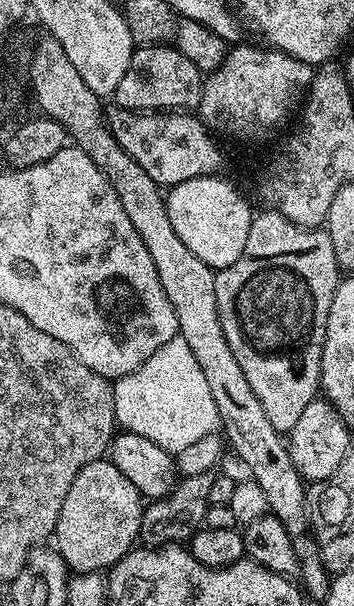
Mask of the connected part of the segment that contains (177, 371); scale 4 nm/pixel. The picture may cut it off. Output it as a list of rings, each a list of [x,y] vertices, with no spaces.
[[[174,337],[156,355],[128,375],[117,378],[114,386],[114,419],[125,432],[135,433],[144,439],[152,439],[156,447],[171,455],[200,443],[204,435],[215,432],[220,422],[216,403],[212,403],[212,391],[204,380],[204,371],[196,363],[196,355],[184,343],[182,337]]]

